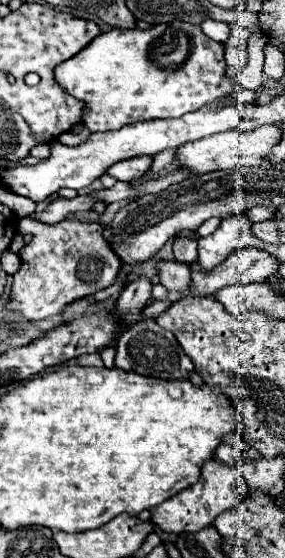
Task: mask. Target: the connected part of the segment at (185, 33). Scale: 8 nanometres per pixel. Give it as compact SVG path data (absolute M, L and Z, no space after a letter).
M186 21L168 25L160 23L150 29L112 29L108 33L100 33L76 57L60 63L56 67L56 81L70 95L76 95L80 101L86 103L84 125L90 131L112 131L112 127L124 127L138 121L180 117L232 93L238 83L228 77L224 55L226 43L218 43L206 37L200 25L192 25Z

